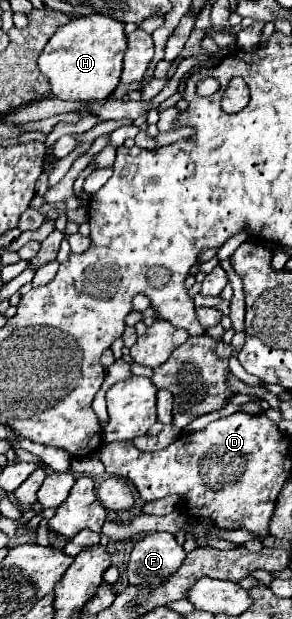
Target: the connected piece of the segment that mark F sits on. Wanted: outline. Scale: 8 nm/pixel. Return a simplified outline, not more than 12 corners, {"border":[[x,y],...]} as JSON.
{"border":[[172,533],[132,549],[128,585],[158,587],[184,563]]}

